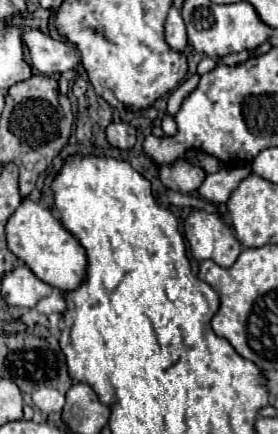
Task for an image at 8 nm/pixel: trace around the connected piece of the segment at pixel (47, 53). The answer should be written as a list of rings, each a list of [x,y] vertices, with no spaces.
[[[24,27],[22,29],[22,39],[24,45],[30,51],[32,65],[38,73],[42,75],[54,75],[54,73],[64,73],[70,69],[76,69],[80,63],[76,49],[72,49],[68,43],[52,39],[50,35]]]

